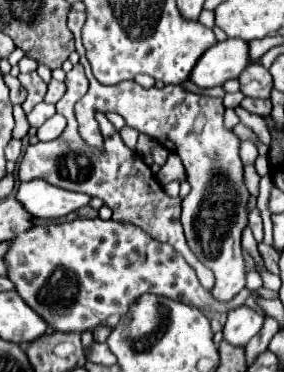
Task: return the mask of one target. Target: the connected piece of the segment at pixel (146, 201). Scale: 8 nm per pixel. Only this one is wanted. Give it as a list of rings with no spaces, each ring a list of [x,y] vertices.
[[[81,64],[73,66],[73,70],[67,74],[65,84],[67,84],[67,92],[57,102],[57,112],[67,118],[67,128],[59,138],[55,138],[51,142],[37,142],[35,146],[29,146],[25,150],[23,160],[19,164],[19,180],[29,182],[33,178],[43,178],[49,184],[59,186],[63,190],[83,192],[83,194],[87,194],[91,198],[101,198],[113,210],[113,220],[137,224],[143,230],[147,230],[147,234],[151,234],[155,240],[169,242],[179,254],[183,254],[187,264],[195,268],[195,272],[199,276],[199,282],[207,290],[211,290],[211,286],[215,284],[215,278],[213,278],[211,270],[207,270],[207,266],[203,266],[195,258],[195,254],[189,250],[189,246],[185,242],[183,226],[179,222],[181,198],[171,198],[171,196],[165,194],[165,190],[161,188],[161,184],[157,182],[157,178],[153,176],[149,166],[145,166],[143,158],[123,144],[119,132],[113,128],[113,124],[101,112],[96,114],[96,120],[101,126],[101,132],[103,132],[103,138],[105,138],[105,152],[101,152],[97,156],[95,152],[99,152],[99,150],[87,146],[83,142],[83,138],[79,136],[77,120],[73,116],[75,102],[83,94],[86,94],[89,87],[89,81],[85,78],[84,68]]]

